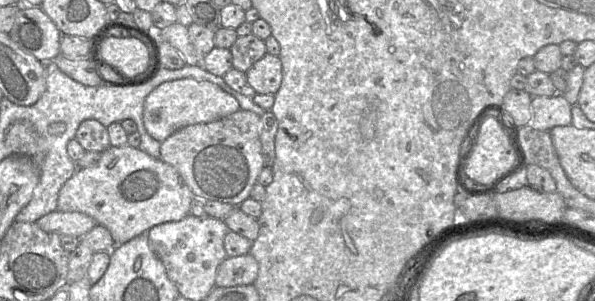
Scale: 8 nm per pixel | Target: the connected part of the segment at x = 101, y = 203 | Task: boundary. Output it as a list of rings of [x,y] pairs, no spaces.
[[[127,144],[109,146],[96,165],[77,168],[59,192],[57,210],[90,216],[108,229],[115,245],[121,245],[156,225],[182,220],[190,214],[194,198],[175,168]]]

